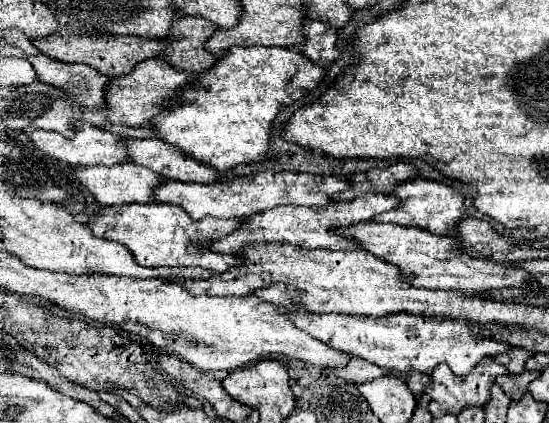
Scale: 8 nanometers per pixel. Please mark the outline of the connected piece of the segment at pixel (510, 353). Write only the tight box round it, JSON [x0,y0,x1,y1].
[494,346,532,374]

